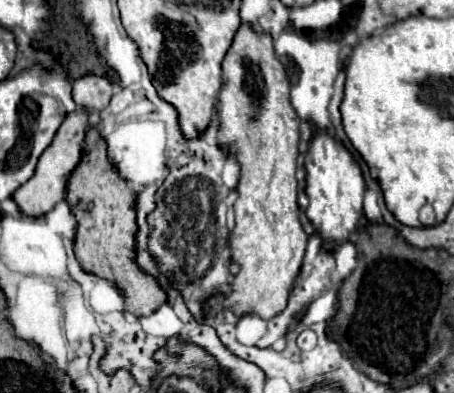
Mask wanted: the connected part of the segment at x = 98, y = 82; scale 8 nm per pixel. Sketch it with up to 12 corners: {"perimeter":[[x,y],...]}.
{"perimeter":[[84,75],[78,107],[100,111],[112,97],[112,83]]}

